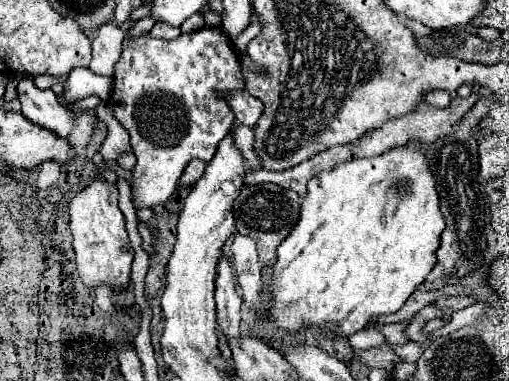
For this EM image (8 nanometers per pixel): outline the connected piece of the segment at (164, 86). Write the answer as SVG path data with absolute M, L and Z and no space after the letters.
M201 28L201 30L195 30L195 32L189 32L189 34L181 34L179 38L175 40L159 40L159 38L153 38L151 34L141 34L137 40L129 40L129 34L125 36L123 40L123 48L121 48L121 58L117 60L115 64L115 74L113 74L113 90L111 90L111 98L107 100L107 108L111 110L111 114L119 120L119 124L129 132L131 136L131 146L133 146L133 152L137 156L137 166L133 170L133 202L135 202L135 208L141 208L141 206L159 206L163 204L165 200L169 200L169 196L175 192L177 188L177 182L185 170L185 166L193 160L193 158L199 158L199 160L205 160L209 162L217 150L217 144L225 138L225 134L231 130L231 126L235 124L235 114L231 110L231 106L225 102L225 96L233 90L245 90L245 78L241 74L241 64L239 64L239 56L233 48L233 44L229 42L229 36L219 28Z

